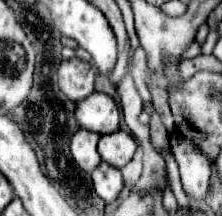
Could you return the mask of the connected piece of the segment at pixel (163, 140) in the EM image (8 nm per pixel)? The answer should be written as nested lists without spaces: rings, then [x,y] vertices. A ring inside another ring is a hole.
[[[143,103],[143,109],[146,110],[150,115],[150,140],[151,144],[160,154],[171,151],[169,135],[166,128],[163,126],[159,115],[156,113],[153,106],[149,103]]]

